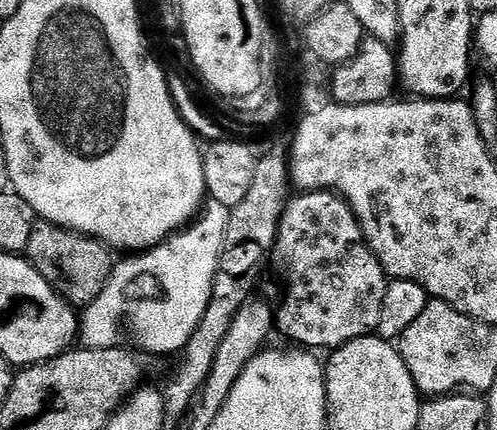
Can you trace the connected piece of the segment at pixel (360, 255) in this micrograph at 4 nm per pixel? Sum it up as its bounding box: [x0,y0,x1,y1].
[272,192,389,350]

